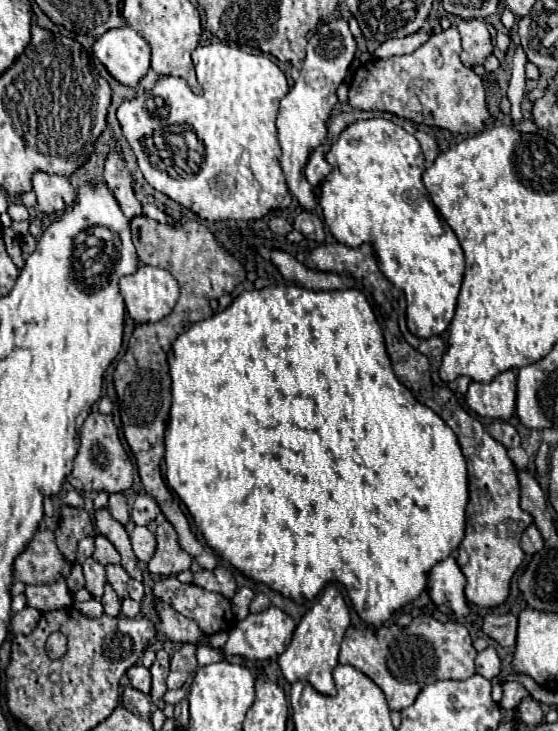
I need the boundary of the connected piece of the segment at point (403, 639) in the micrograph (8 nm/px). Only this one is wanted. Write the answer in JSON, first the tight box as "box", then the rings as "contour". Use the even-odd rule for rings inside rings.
{"box":[340,615,476,711],"contour":[[[428,615],[416,617],[406,629],[396,625],[364,629],[350,627],[340,645],[340,663],[348,663],[370,677],[384,691],[388,707],[394,711],[410,707],[420,689],[428,683],[440,679],[462,681],[472,677],[476,673],[474,659],[476,649],[472,647],[470,633],[462,623],[440,623]]]}

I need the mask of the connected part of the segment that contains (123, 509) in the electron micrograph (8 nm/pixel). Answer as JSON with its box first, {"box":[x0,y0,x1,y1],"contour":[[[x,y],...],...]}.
{"box":[108,493,130,523],"contour":[[[114,493],[110,495],[108,499],[108,511],[110,515],[120,521],[120,523],[128,523],[130,521],[130,511],[128,511],[128,503],[126,503],[126,497],[122,493]]]}

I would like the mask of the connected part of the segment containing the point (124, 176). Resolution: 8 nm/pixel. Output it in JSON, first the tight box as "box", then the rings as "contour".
{"box":[102,153,142,219],"contour":[[[112,153],[112,155],[106,157],[102,179],[112,189],[116,201],[120,203],[122,213],[128,219],[142,215],[142,207],[140,207],[138,199],[134,197],[132,181],[130,181],[130,175],[126,171],[126,165],[124,165],[124,159],[122,159],[120,153]]]}

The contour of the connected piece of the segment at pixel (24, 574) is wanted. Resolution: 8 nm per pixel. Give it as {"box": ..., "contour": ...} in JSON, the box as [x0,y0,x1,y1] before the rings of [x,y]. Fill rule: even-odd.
{"box":[14,529,72,585],"contour":[[[38,529],[32,543],[14,561],[14,577],[26,585],[48,585],[60,577],[68,577],[72,563],[64,561],[64,555],[54,543],[54,533]]]}

